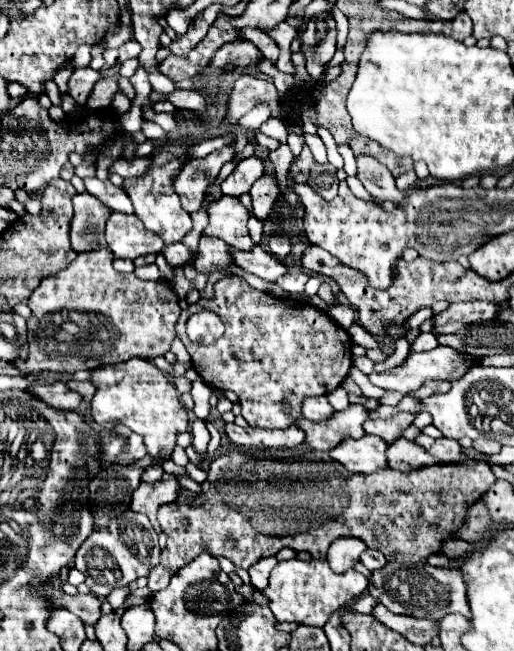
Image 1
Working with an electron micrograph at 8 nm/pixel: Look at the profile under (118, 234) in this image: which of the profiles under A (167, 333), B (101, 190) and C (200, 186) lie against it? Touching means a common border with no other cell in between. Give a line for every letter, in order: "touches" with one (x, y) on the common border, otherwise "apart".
A: touches (111, 251)
B: touches (123, 212)
C: apart

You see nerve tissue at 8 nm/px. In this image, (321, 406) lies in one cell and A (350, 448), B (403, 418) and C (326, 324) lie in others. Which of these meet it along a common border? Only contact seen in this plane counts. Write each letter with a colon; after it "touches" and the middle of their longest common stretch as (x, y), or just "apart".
A: apart
B: apart
C: touches (307, 397)

